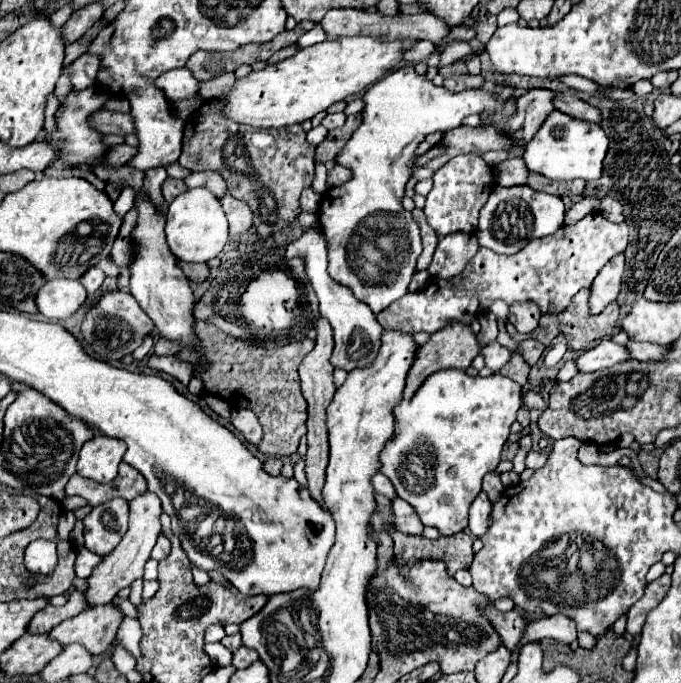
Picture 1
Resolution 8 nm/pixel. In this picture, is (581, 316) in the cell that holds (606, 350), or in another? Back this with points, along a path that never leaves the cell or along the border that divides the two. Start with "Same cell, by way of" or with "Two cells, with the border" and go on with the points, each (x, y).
Two cells, with the border (580, 353), (591, 349), (591, 347), (594, 347), (597, 343), (599, 343), (599, 341), (602, 341), (604, 338), (611, 337)

